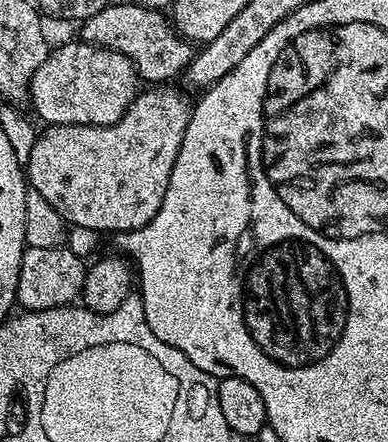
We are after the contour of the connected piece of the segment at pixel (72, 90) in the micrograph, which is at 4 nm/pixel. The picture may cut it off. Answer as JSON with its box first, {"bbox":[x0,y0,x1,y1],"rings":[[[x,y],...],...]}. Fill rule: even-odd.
{"bbox":[28,39,138,126],"rings":[[[74,39],[58,49],[56,46],[39,71],[35,71],[29,84],[28,100],[33,101],[34,111],[45,120],[46,126],[114,125],[138,92],[137,69],[127,55]]]}

